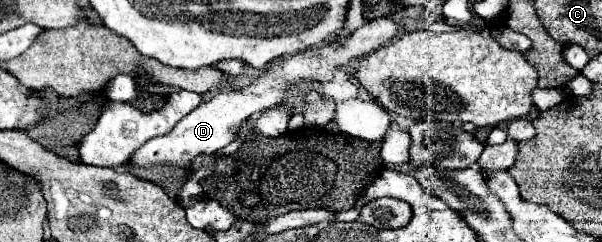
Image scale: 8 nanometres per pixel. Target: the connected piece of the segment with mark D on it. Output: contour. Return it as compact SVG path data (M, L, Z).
M375 18L375 20L369 20L365 26L361 26L359 30L353 30L349 36L345 36L347 38L345 42L341 42L337 36L335 40L331 40L323 46L309 48L305 52L281 58L279 62L269 66L253 84L239 88L239 90L225 90L225 92L213 96L211 100L201 102L201 106L195 108L189 116L185 116L185 120L181 120L169 134L157 136L157 138L149 140L145 146L141 146L139 150L135 150L135 154L131 156L131 162L137 166L153 166L153 164L185 166L197 154L219 152L235 140L237 126L241 126L249 116L253 116L255 112L265 112L265 110L279 106L285 100L289 86L295 86L299 82L329 82L329 80L333 80L333 72L337 68L347 66L351 60L363 58L363 56L375 52L377 48L389 44L393 40L393 36L397 36L397 32L399 32L399 28L397 28L395 20Z

